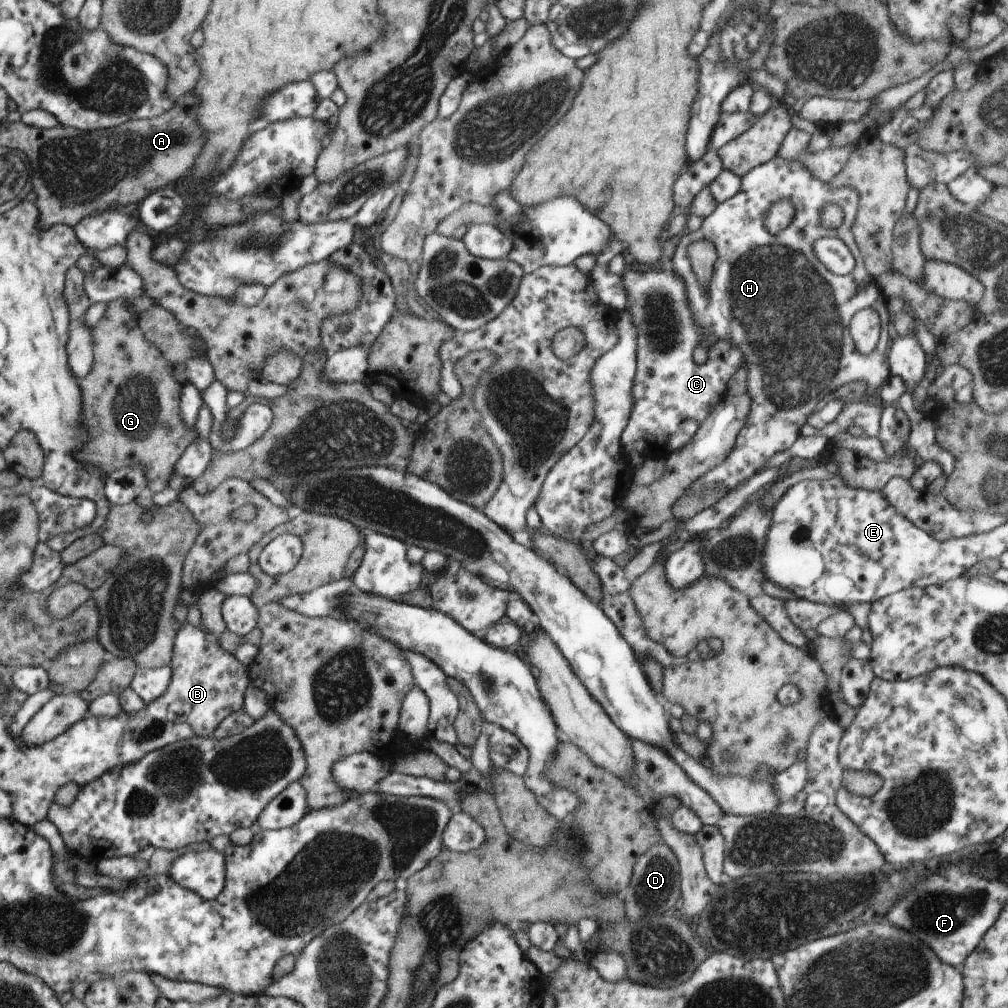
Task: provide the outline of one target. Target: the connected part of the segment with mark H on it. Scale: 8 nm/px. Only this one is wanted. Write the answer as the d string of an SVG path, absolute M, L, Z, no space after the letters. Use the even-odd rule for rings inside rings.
M779 156L772 157L768 162L755 166L740 178L739 192L732 198L716 204L710 214L707 214L701 222L700 228L681 232L681 238L676 247L672 249L673 256L668 267L681 276L685 298L689 312L693 316L693 324L703 332L701 342L691 352L693 362L703 364L707 360L707 350L715 342L729 342L739 348L743 356L744 366L747 368L747 396L750 398L749 413L745 425L737 432L733 448L729 454L721 460L721 464L709 468L699 476L685 492L690 496L707 489L727 488L731 489L756 474L764 463L778 452L783 452L797 440L799 434L806 429L807 418L813 410L819 406L819 401L838 387L854 381L863 381L866 384L865 398L874 395L875 389L886 384L889 375L887 358L884 351L888 341L888 313L886 312L886 299L879 293L876 280L864 271L858 257L856 243L853 242L851 226L859 206L859 196L851 186L841 186L839 190L833 190L828 182L821 182L813 178L799 162L785 160ZM777 200L789 200L795 216L785 226L785 230L777 234L769 234L763 228L763 214L765 208L770 208ZM832 201L841 208L843 220L841 226L835 230L827 230L819 226L819 214L825 202ZM836 237L847 246L854 259L854 271L847 275L833 275L811 252L811 244L817 238ZM695 240L709 240L715 248L715 262L712 266L711 280L707 286L699 286L685 254L685 246L689 246ZM871 308L877 312L880 323L880 336L873 354L861 356L855 350L848 323L859 310Z

